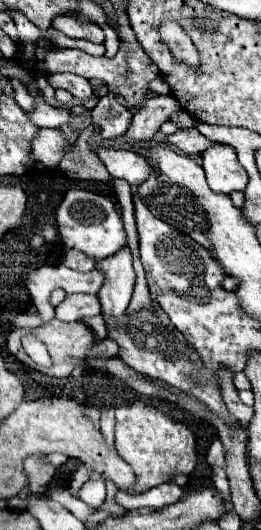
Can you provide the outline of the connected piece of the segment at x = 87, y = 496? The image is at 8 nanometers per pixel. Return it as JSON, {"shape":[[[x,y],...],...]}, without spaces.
{"shape":[[[88,480],[78,492],[78,498],[90,506],[98,506],[98,502],[102,502],[102,496],[104,496],[104,482],[102,480]]]}

